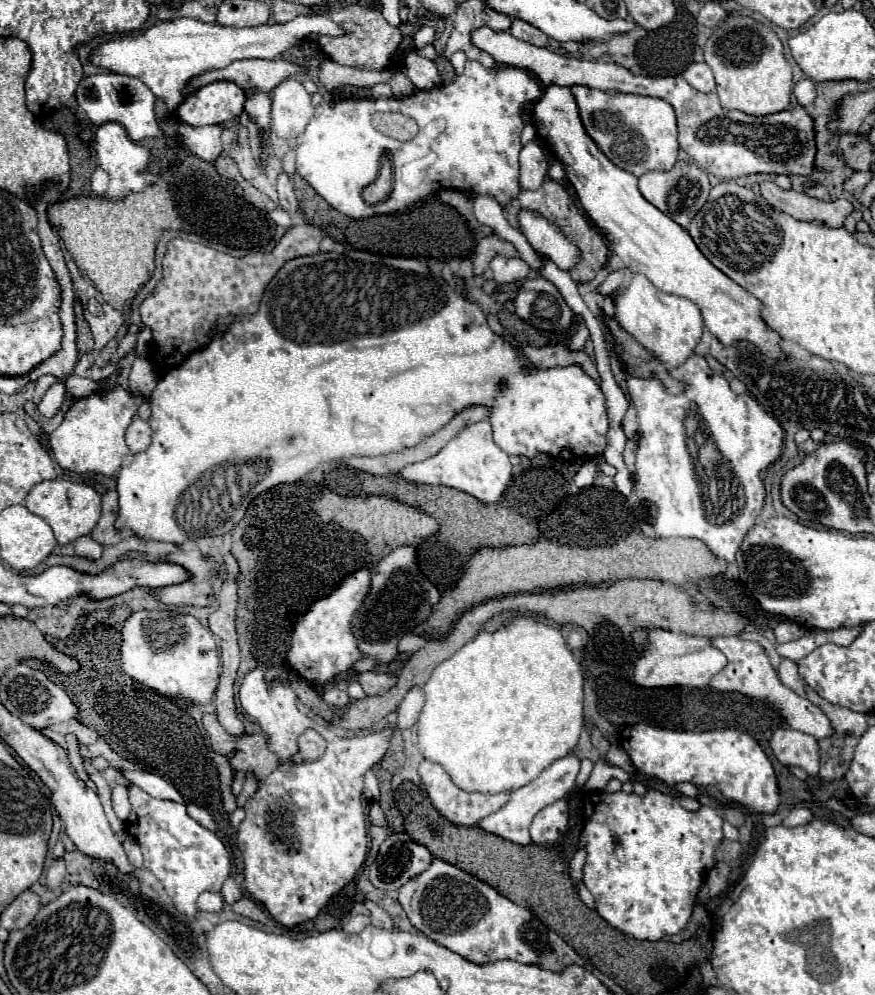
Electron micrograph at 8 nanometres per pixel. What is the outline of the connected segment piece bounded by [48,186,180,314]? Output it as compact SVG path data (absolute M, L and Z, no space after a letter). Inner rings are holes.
M152 186L142 192L130 192L120 200L90 194L56 202L48 208L48 220L58 226L58 236L80 272L88 274L102 298L122 314L130 312L132 298L154 272L154 244L160 234L164 230L180 230L172 196L156 192Z

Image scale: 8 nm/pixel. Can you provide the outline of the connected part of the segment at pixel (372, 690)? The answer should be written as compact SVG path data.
M362 672L358 674L358 682L368 696L376 696L380 692L386 692L392 684L396 684L396 678L380 672Z

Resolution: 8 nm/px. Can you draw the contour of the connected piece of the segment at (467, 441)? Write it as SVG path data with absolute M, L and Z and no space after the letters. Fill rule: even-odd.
M478 422L478 424L472 424L472 426L468 426L468 428L464 428L464 432L460 432L460 434L456 436L456 438L452 438L452 440L450 440L450 442L448 442L448 444L446 444L446 446L444 446L444 448L442 448L442 450L440 450L440 452L438 452L436 456L432 456L432 458L428 458L428 460L424 460L424 462L420 462L420 464L410 464L410 466L408 466L408 468L404 468L404 472L400 472L400 474L402 474L402 478L406 478L406 480L410 480L410 482L420 482L420 484L442 484L442 486L450 486L450 488L456 488L456 490L462 490L462 492L468 492L468 494L472 494L474 498L478 498L478 500L482 500L484 504L495 504L500 501L502 496L504 495L506 496L506 488L508 488L508 484L510 484L510 482L512 482L514 478L520 478L520 474L522 474L524 470L530 470L530 468L524 469L524 467L521 465L521 459L520 459L521 457L522 456L509 456L508 454L506 454L506 452L502 452L502 450L500 450L500 448L498 448L498 446L496 446L496 444L492 442L492 428L490 428L490 424L488 424L488 422ZM513 465L519 465L519 474L513 473L513 470L512 470Z

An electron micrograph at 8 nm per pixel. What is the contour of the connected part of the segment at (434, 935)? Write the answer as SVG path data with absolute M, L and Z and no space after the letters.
M434 858L428 870L408 880L398 890L398 902L414 930L474 964L490 964L498 960L540 964L540 956L520 934L520 928L532 920L532 912L510 902L486 882L444 860Z

